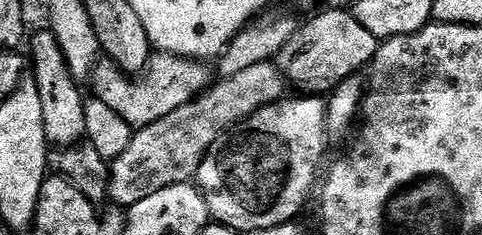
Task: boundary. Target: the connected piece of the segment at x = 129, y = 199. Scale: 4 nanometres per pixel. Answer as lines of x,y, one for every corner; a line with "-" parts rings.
275,61
254,64
220,81
170,115
133,133
126,150
110,162
112,179
108,192
115,205
127,208
138,204
138,200
146,200
146,196
154,196
154,192
162,192
162,188
195,179
206,152
220,137
236,123
263,106
279,102
286,94
286,79

